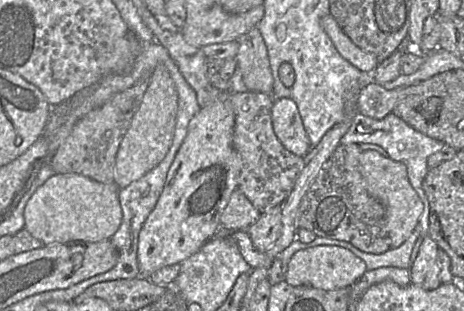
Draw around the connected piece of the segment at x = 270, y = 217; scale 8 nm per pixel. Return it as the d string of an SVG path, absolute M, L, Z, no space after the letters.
M281 205L262 213L260 218L247 229L253 246L260 252L266 252L281 234Z

